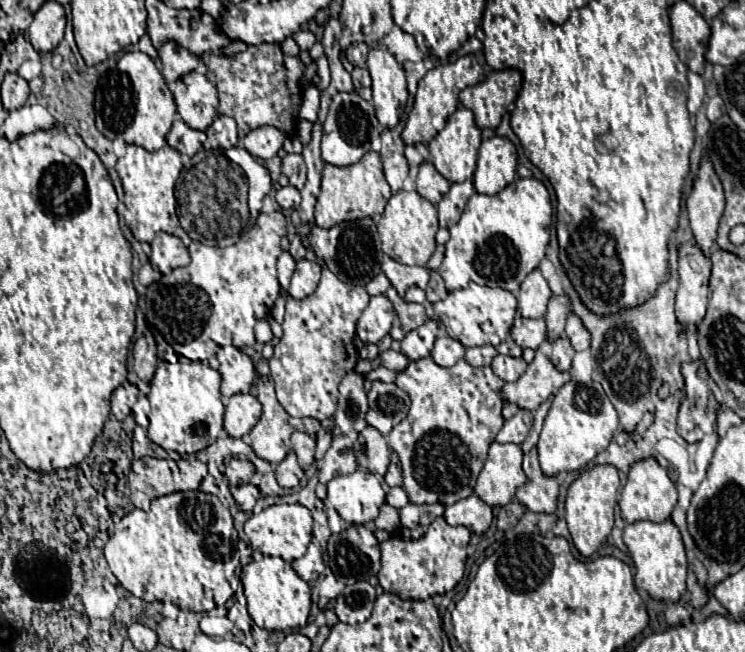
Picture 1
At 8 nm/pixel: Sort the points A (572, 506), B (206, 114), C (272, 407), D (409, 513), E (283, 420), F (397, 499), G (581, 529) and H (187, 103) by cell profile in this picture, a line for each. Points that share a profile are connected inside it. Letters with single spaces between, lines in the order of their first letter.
A G
B H
C E
D
F

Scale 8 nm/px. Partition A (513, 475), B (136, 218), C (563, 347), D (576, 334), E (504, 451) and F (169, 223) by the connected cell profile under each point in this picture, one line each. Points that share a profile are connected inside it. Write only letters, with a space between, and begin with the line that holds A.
A E
B F
C
D

